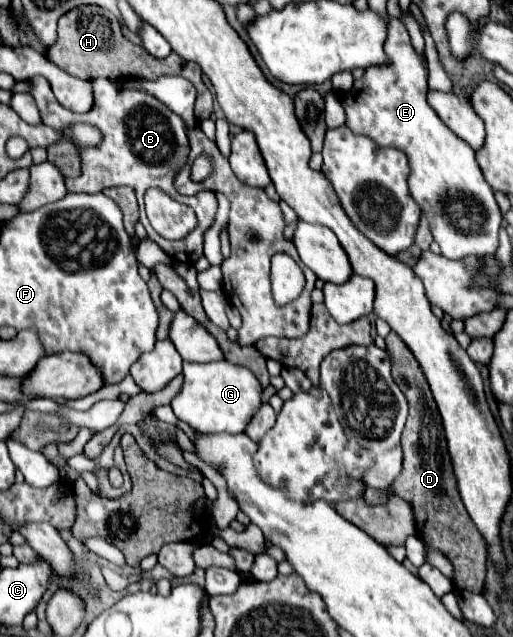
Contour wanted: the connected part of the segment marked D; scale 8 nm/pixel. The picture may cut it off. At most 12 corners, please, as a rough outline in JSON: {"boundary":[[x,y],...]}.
{"boundary":[[390,333],[392,377],[408,399],[404,497],[422,541],[480,593],[486,553],[458,489],[434,397],[404,341]]}

